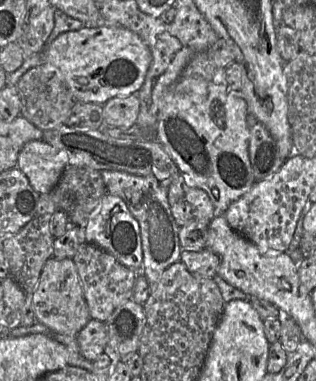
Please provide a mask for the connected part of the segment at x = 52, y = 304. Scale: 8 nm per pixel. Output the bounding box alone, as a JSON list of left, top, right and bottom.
[32,257,91,337]

